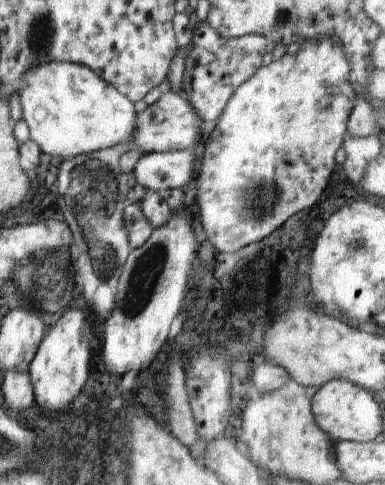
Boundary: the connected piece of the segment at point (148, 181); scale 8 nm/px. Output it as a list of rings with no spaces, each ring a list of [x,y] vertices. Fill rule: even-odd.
[[[190,150],[150,152],[136,162],[134,180],[148,192],[167,195],[176,188],[191,192],[194,161]]]

